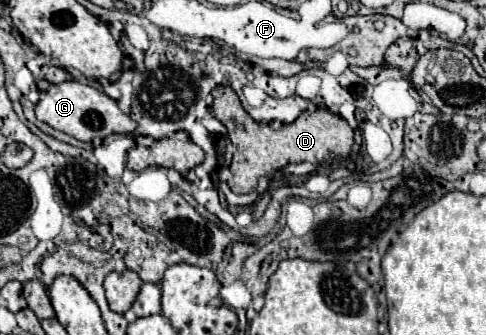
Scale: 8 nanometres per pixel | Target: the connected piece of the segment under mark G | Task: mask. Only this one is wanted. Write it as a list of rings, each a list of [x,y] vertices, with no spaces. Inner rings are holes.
[[[80,82],[54,84],[48,92],[40,92],[40,100],[36,104],[36,118],[52,126],[54,130],[66,132],[82,142],[92,142],[110,134],[132,134],[136,130],[136,122],[128,114],[124,114],[112,98]]]

